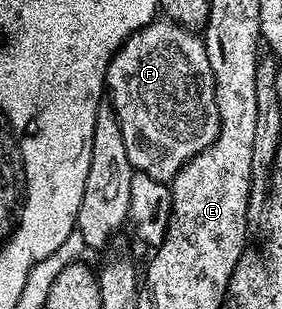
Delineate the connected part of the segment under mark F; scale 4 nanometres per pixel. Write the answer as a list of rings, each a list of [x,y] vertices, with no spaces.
[[[169,17],[155,18],[153,23],[129,35],[106,66],[105,90],[124,133],[124,149],[128,149],[128,161],[135,171],[142,171],[156,181],[169,184],[188,160],[216,141],[220,117],[212,65],[208,65],[203,36]]]

